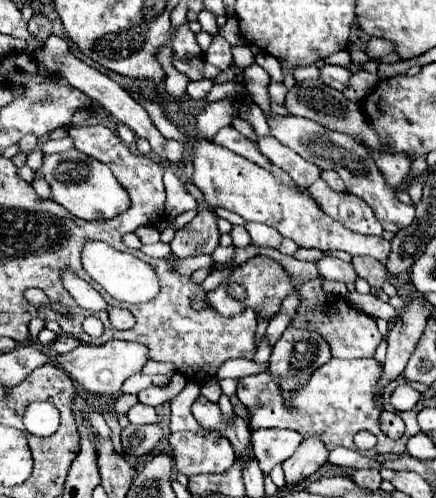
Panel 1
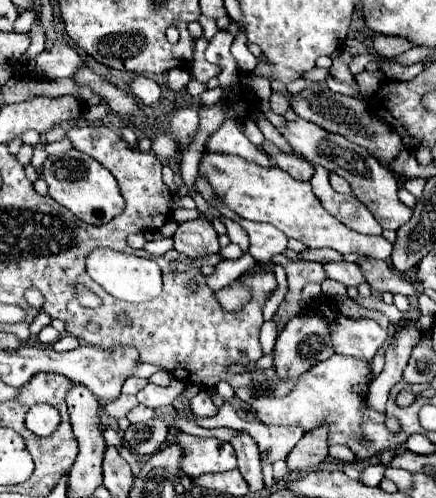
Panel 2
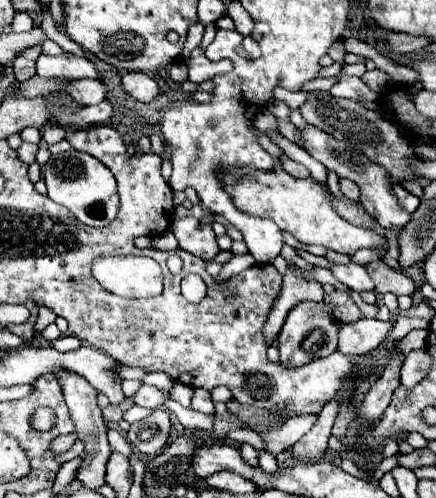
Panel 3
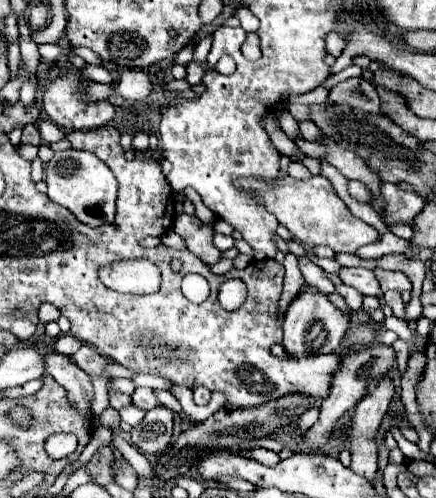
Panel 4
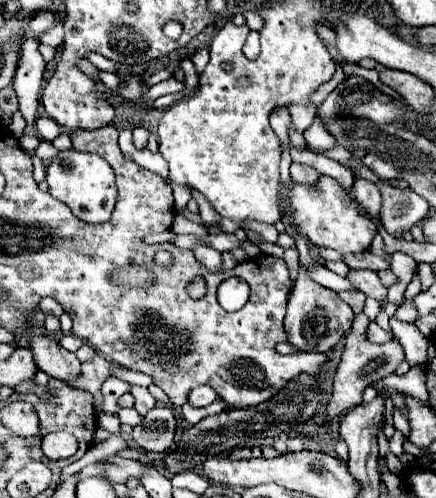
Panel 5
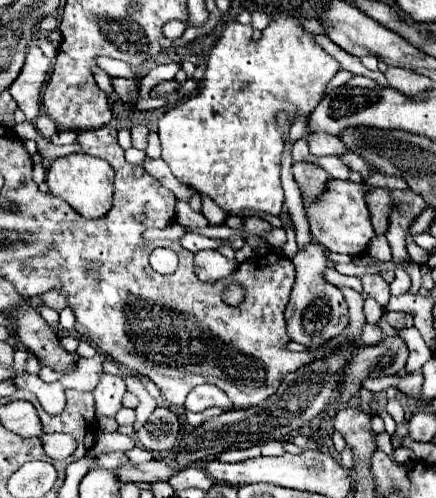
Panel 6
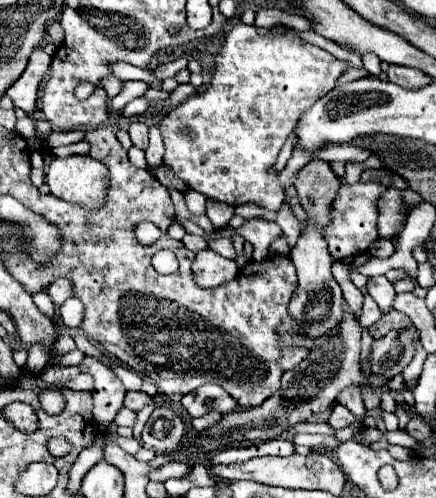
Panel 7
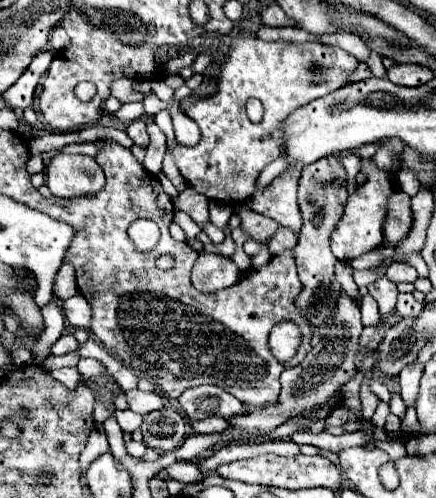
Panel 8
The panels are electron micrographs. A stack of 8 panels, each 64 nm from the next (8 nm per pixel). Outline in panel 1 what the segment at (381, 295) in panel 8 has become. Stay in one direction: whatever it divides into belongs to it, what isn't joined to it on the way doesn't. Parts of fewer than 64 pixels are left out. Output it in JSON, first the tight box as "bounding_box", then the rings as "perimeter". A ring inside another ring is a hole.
{"bounding_box":[316,256,358,282],"perimeter":[[[324,256],[316,260],[318,274],[326,280],[340,280],[340,282],[354,282],[358,276],[354,272],[354,266],[350,262],[342,262],[332,256]]]}

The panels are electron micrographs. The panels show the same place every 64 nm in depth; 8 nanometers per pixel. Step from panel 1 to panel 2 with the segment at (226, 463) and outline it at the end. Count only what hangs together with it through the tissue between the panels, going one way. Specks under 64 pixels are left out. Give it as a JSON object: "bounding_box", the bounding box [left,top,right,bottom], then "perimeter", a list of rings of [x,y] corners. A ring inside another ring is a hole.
{"bounding_box":[176,432,236,478],"perimeter":[[[180,432],[176,434],[176,444],[182,446],[180,468],[190,478],[208,472],[228,472],[236,468],[236,454],[230,442],[218,438],[198,438]]]}

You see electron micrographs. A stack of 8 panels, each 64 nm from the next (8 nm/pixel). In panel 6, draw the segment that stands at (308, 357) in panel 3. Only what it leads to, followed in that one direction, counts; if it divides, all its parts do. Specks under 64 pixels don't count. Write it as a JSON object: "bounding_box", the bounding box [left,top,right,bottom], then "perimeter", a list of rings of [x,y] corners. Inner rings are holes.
{"bounding_box":[286,244,348,350],"perimeter":[[[310,244],[306,250],[298,250],[294,256],[296,266],[296,284],[290,294],[290,302],[286,308],[286,324],[288,324],[288,336],[290,340],[310,348],[318,350],[328,340],[340,336],[344,328],[348,326],[348,304],[338,288],[324,282],[322,272],[328,266],[328,256],[322,250],[320,244]]]}

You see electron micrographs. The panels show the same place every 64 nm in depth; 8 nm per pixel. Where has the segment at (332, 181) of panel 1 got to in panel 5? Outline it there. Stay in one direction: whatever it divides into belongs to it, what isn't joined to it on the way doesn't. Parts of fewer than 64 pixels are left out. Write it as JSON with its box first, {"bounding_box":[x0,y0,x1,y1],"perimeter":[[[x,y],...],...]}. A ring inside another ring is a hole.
{"bounding_box":[352,178,382,218],"perimeter":[[[356,178],[354,186],[352,186],[352,194],[354,194],[356,202],[360,202],[370,214],[374,214],[378,218],[378,212],[382,206],[382,196],[380,196],[380,190],[376,188],[376,184],[372,184],[364,178]]]}

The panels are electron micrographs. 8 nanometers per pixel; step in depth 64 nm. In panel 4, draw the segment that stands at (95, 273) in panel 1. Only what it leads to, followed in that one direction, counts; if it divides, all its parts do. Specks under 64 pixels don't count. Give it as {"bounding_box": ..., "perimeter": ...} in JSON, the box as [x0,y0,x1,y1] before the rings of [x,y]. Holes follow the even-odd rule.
{"bounding_box":[100,260,160,294],"perimeter":[[[120,260],[100,268],[106,288],[124,294],[154,294],[160,290],[160,268],[150,260]]]}

